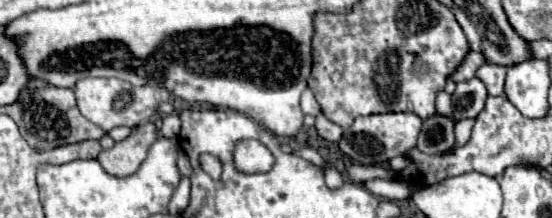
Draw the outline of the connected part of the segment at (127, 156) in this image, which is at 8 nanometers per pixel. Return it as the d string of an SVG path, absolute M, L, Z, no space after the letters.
M154 122L140 124L132 128L132 132L124 140L116 142L108 150L102 150L98 154L98 162L104 166L104 170L108 170L108 174L116 174L116 176L134 174L156 138L158 138L158 130Z

